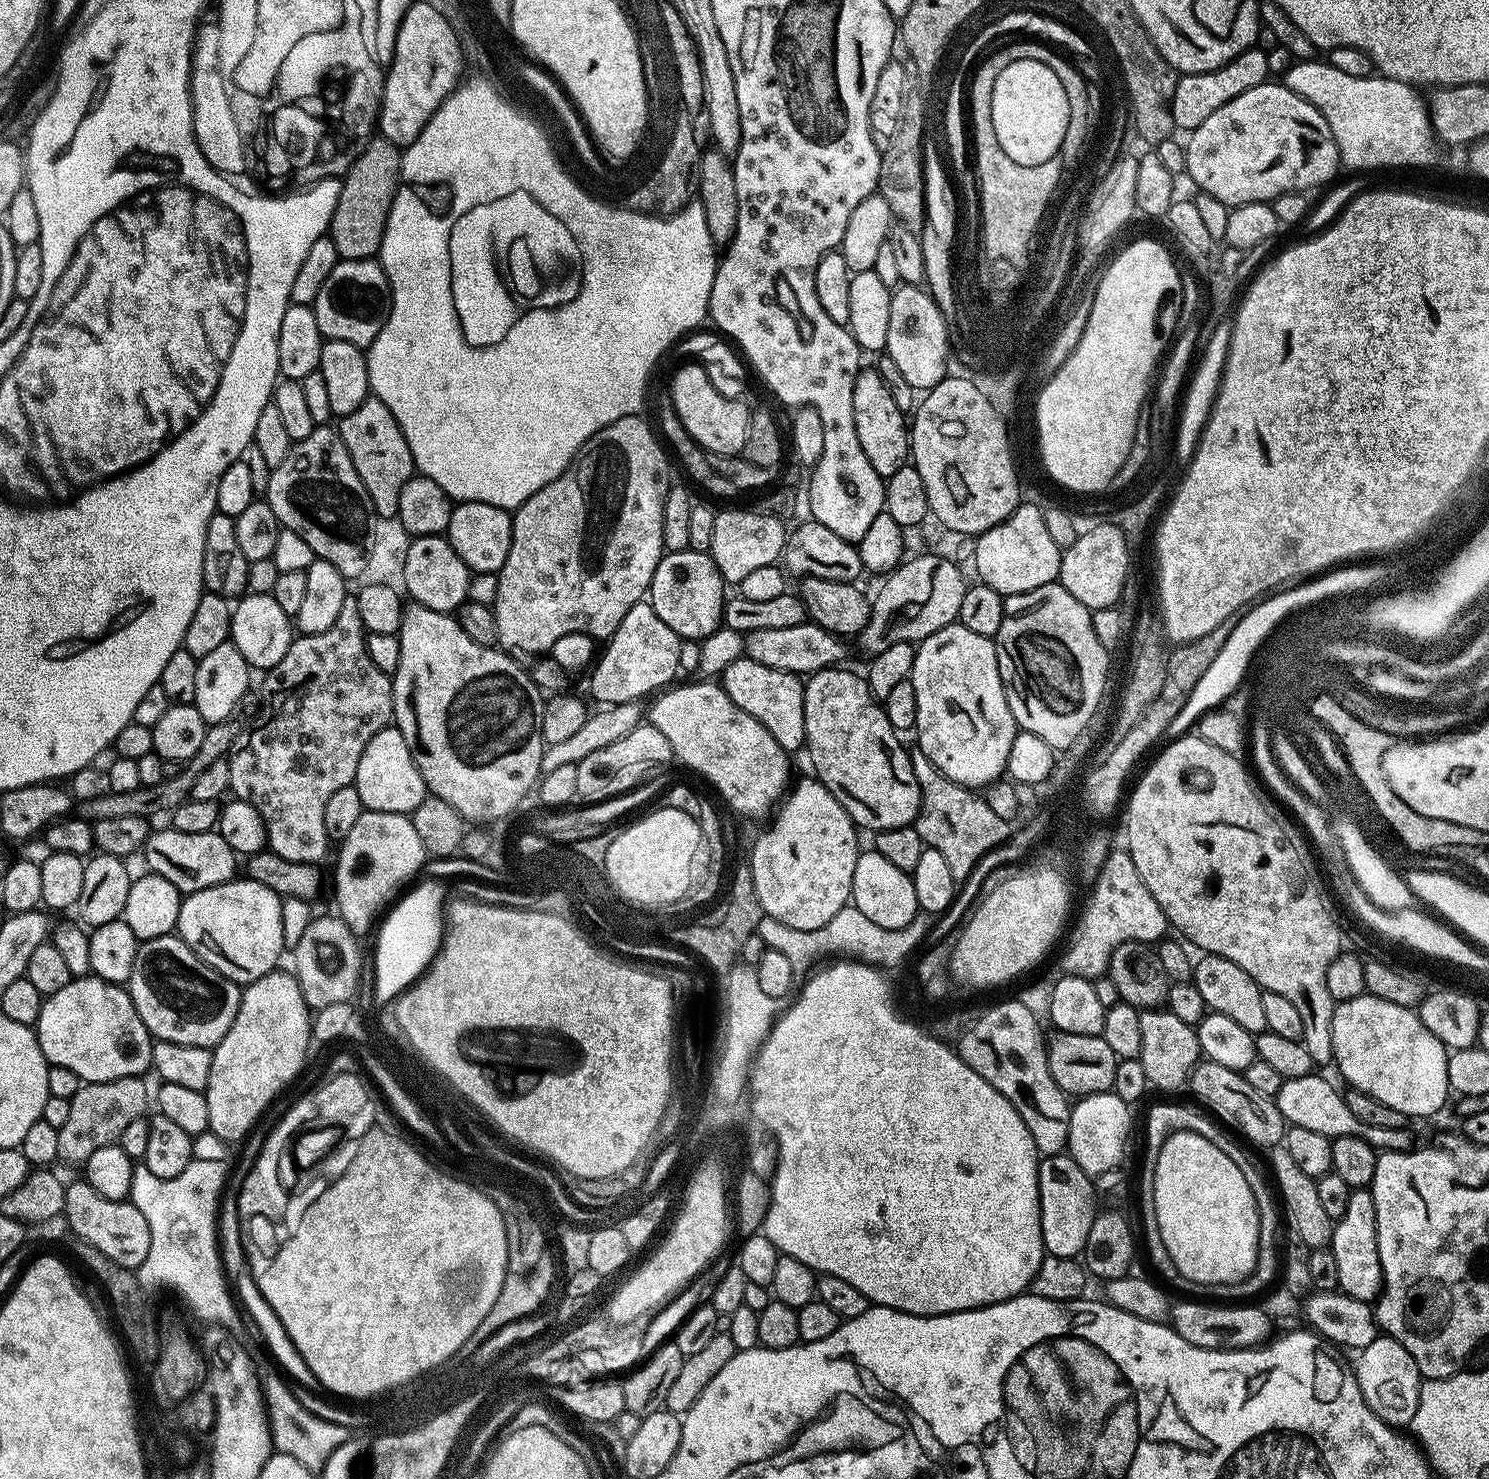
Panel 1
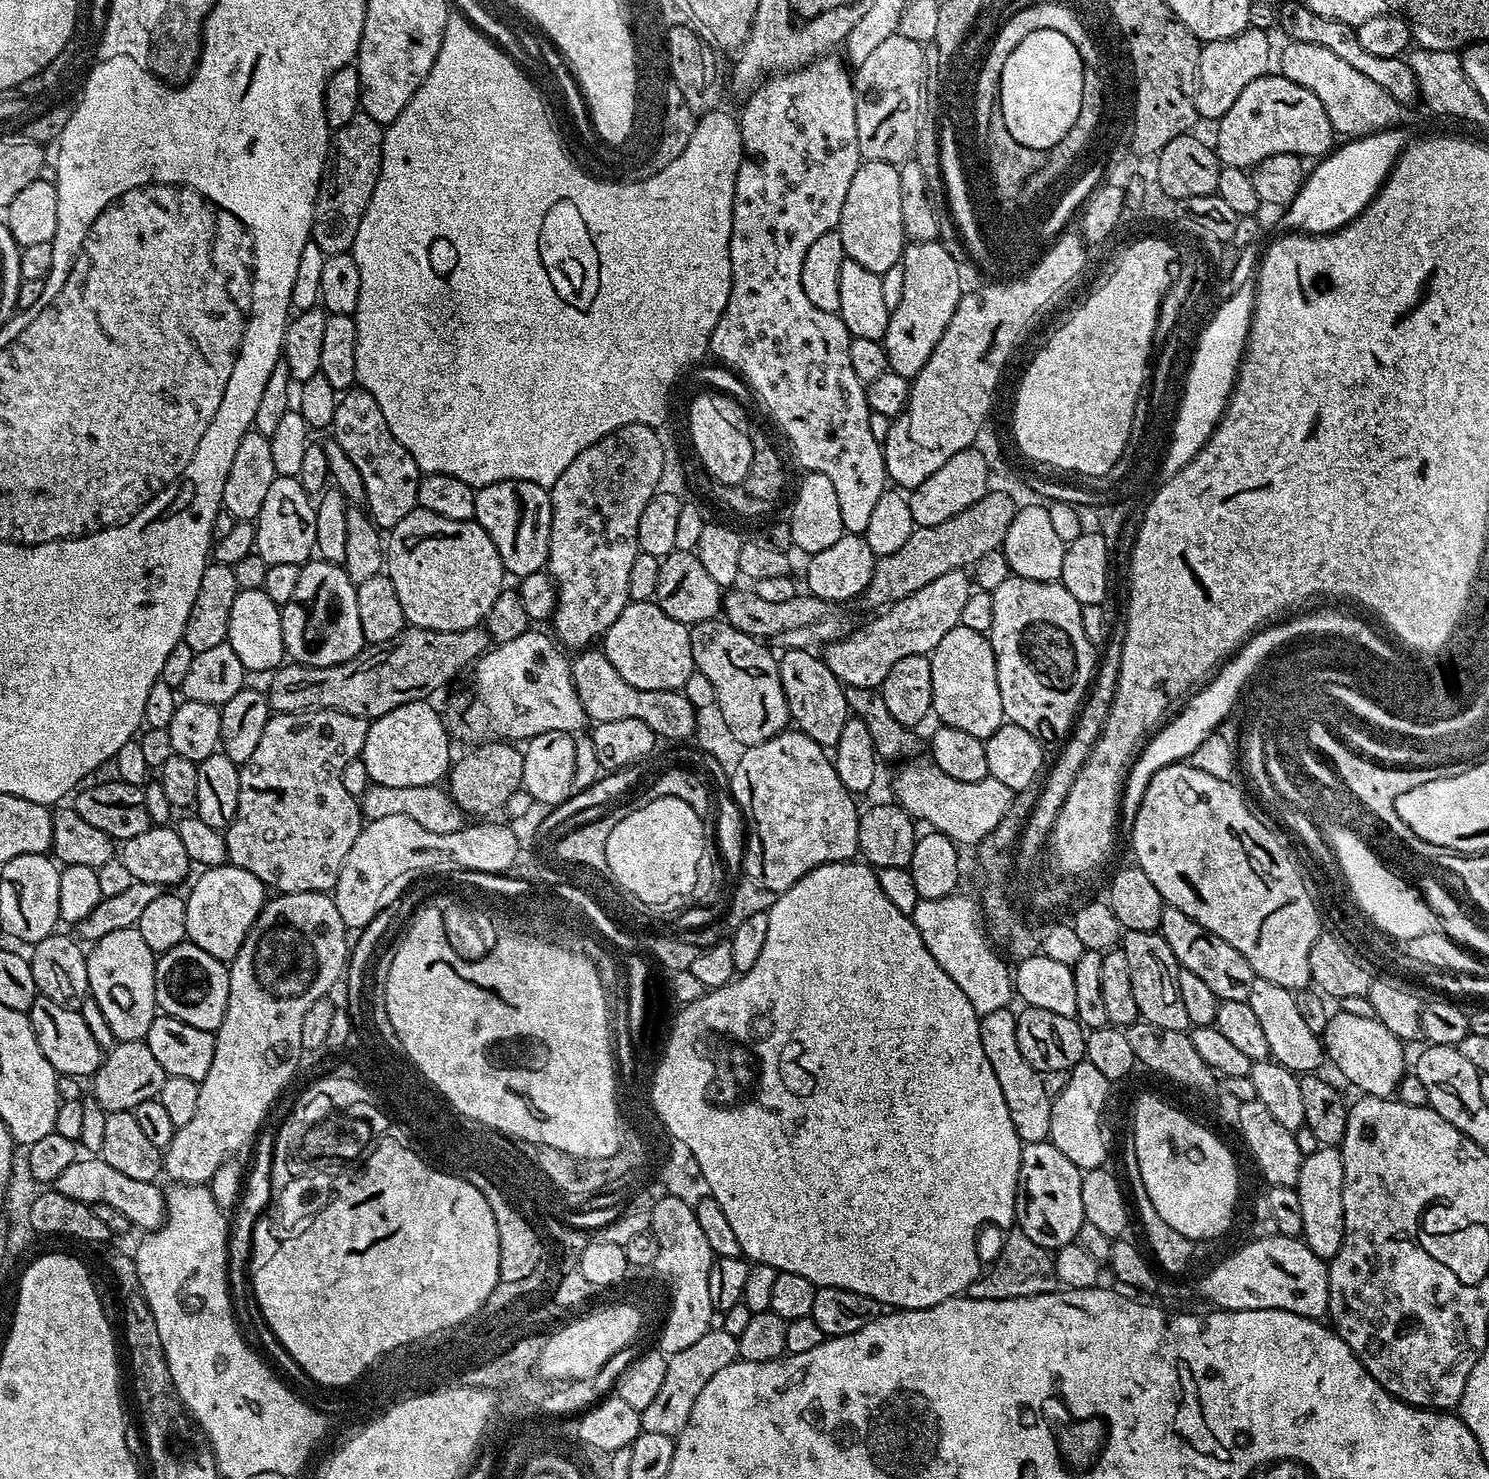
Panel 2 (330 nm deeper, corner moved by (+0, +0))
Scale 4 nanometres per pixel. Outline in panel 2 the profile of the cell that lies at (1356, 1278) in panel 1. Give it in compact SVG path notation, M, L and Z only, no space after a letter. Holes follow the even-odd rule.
M1322 1146L1304 1157L1302 1170L1296 1183L1298 1202L1302 1202L1302 1237L1304 1244L1319 1260L1333 1260L1344 1245L1344 1211L1342 1210L1342 1184L1344 1163L1339 1147Z

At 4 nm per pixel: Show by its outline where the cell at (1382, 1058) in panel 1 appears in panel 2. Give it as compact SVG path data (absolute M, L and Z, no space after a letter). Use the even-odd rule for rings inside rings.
M1337 1011L1335 1014L1329 1015L1328 1025L1322 1035L1322 1043L1324 1051L1329 1061L1336 1063L1336 1068L1365 1096L1386 1096L1391 1097L1397 1091L1400 1081L1406 1075L1404 1069L1404 1048L1405 1045L1394 1034L1390 1034L1390 1030L1386 1030L1386 1026L1376 1019L1375 1016L1370 1018L1358 1018L1358 1014L1346 1014Z

